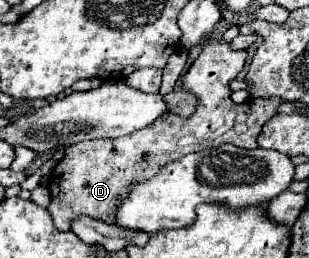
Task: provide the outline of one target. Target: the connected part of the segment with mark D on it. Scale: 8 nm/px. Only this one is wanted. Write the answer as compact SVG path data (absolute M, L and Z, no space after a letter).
M210 38L204 44L202 54L182 76L182 88L198 98L198 108L192 116L182 118L178 114L162 114L158 122L116 140L90 140L64 146L64 158L54 168L48 184L52 192L48 212L54 218L54 226L66 232L72 226L72 218L82 214L112 224L118 206L124 202L126 194L130 194L130 186L150 180L162 166L190 152L216 148L226 142L240 148L256 148L260 128L278 112L282 98L253 99L253 112L250 112L250 104L234 104L230 100L230 82L242 72L244 62L244 50L232 50L228 42Z

